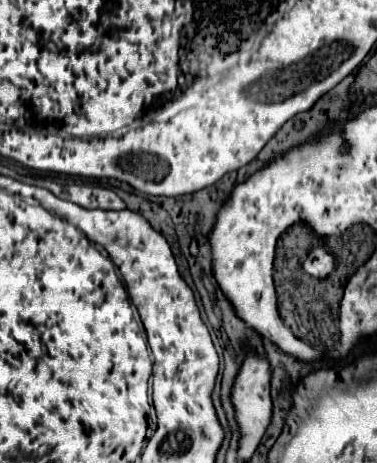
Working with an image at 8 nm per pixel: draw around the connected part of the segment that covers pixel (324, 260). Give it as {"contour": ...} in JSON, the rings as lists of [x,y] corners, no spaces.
{"contour":[[[317,246],[317,252],[307,254],[303,268],[309,276],[326,279],[335,270],[335,256],[325,246]]]}

